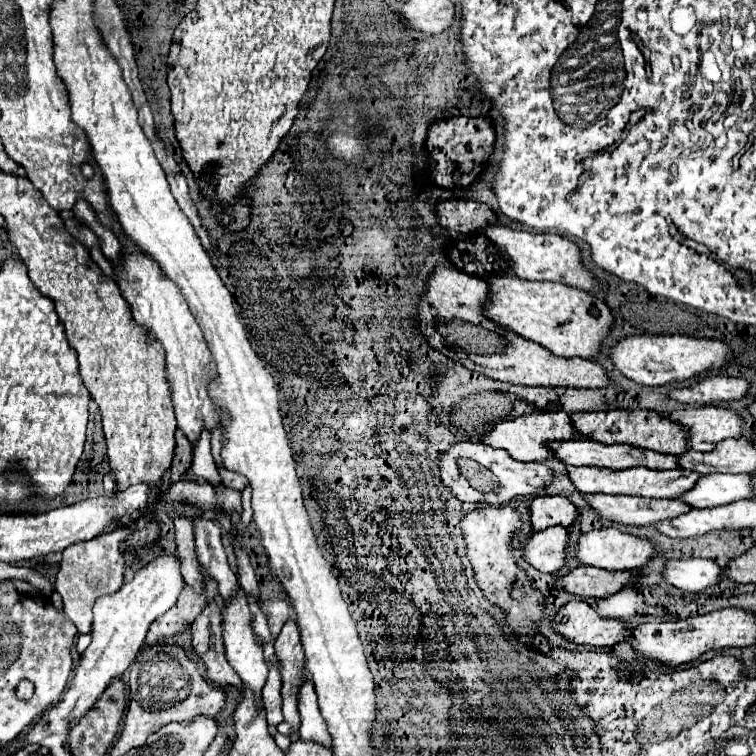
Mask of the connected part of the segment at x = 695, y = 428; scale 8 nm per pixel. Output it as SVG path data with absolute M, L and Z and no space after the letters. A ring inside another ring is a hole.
M685 408L665 412L663 416L685 426L687 446L697 452L709 452L717 442L727 438L741 438L743 420L729 408Z

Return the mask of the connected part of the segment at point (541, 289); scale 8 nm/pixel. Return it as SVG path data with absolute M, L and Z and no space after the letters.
M517 276L487 278L489 298L483 304L485 318L497 326L511 330L525 340L537 342L563 358L591 358L597 354L605 334L611 328L613 316L605 302L585 290L553 282L529 282Z

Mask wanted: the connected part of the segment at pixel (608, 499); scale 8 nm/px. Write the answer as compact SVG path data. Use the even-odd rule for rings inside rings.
M585 494L583 498L599 518L633 526L645 526L659 520L669 520L691 510L687 504L679 500L655 500L639 496L611 496L611 494Z

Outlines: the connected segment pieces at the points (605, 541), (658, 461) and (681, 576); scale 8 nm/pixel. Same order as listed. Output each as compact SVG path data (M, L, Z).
M601 528L601 530L591 530L577 540L575 558L581 566L595 566L609 572L623 572L623 570L633 570L647 564L655 554L657 554L657 548L653 546L653 542L645 538L637 538L617 528Z
M585 438L555 442L555 444L549 444L549 450L553 452L553 458L563 462L565 466L603 466L609 470L625 470L625 468L633 468L633 466L645 466L651 470L677 468L677 456L671 456L671 454L659 454L653 450L643 450L643 448L635 448L635 446L623 446L623 444L607 446L607 444L599 444L599 442L585 440Z
M669 560L663 568L667 584L685 592L701 592L721 580L721 568L711 560Z

